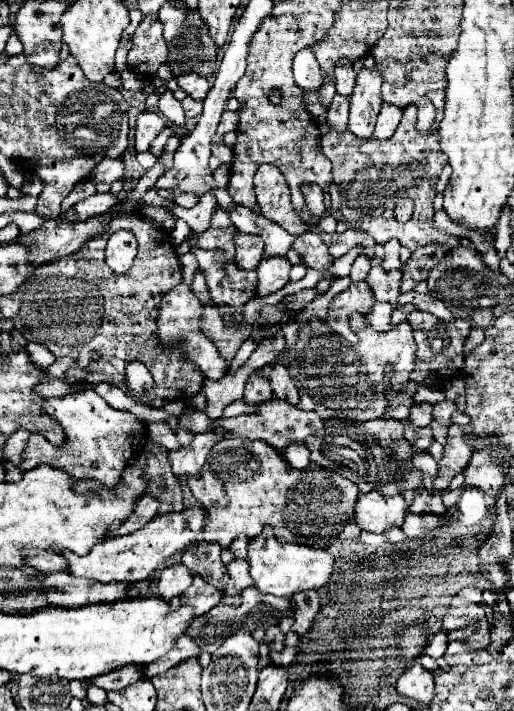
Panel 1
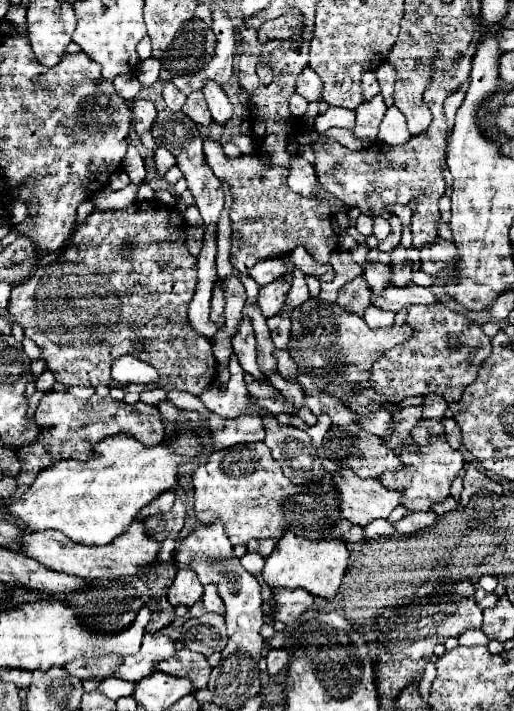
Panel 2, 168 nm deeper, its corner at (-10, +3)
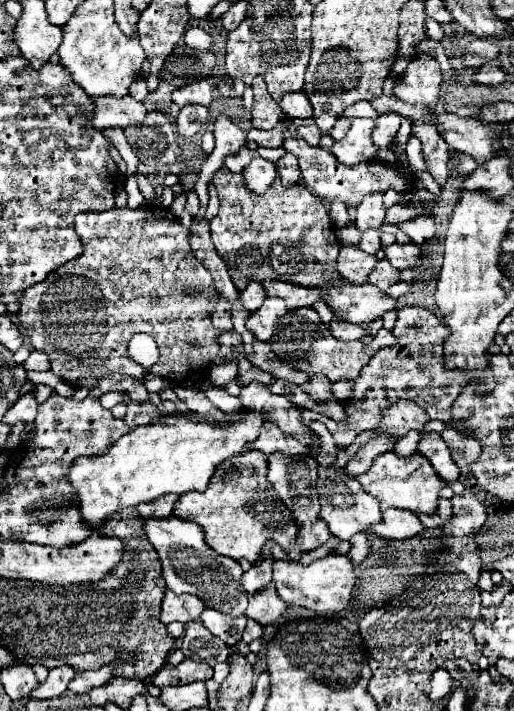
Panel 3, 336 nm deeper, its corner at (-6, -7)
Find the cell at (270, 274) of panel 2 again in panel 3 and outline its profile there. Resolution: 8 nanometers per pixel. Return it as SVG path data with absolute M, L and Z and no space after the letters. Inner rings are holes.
M249 282L247 288L241 292L243 308L249 310L249 312L255 312L263 304L265 296L267 296L267 292L263 290L263 284L261 282Z

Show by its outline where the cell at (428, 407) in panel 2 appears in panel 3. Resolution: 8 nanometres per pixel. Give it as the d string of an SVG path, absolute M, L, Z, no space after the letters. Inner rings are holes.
M399 400L389 410L385 410L383 420L379 422L377 430L379 434L391 434L395 438L401 438L409 430L425 430L425 424L429 422L427 414L423 414L423 408L417 402L411 400Z

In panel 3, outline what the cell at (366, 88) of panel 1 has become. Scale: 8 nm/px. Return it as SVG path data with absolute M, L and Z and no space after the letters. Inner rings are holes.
M355 118L347 136L341 142L335 142L331 152L343 164L357 164L363 160L373 160L377 154L377 146L371 140L375 128L373 118Z

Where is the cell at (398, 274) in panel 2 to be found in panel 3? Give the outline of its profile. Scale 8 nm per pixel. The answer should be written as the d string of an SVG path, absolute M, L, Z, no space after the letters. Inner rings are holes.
M383 258L383 260L377 262L375 270L369 274L367 282L379 286L381 290L387 290L391 284L399 282L399 270L395 270L395 268L389 264L389 260Z

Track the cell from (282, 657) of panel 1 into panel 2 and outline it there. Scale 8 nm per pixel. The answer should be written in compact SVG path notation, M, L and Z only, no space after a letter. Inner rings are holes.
M283 648L269 650L269 652L267 652L267 656L265 656L265 660L267 660L267 674L269 674L269 676L273 676L273 674L277 674L281 668L285 668L285 666L287 666L289 652L287 652L287 650L283 650Z

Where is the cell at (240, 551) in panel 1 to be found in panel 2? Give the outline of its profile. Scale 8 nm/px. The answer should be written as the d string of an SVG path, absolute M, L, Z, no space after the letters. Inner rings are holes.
M249 540L247 546L249 546L249 552L259 552L263 558L267 558L273 548L275 548L277 540Z

